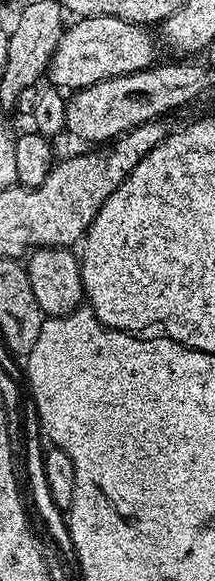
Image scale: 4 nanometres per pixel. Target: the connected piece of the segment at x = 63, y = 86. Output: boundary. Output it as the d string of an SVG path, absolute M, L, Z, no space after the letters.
M83 17L73 22L75 25L63 32L60 43L56 47L50 66L48 68L48 81L51 85L58 86L63 91L73 91L83 89L89 85L100 83L109 77L123 77L129 73L135 73L141 69L149 69L155 64L154 57L154 41L156 45L156 37L154 37L149 28L145 25L133 25L124 19L116 19L115 17Z

